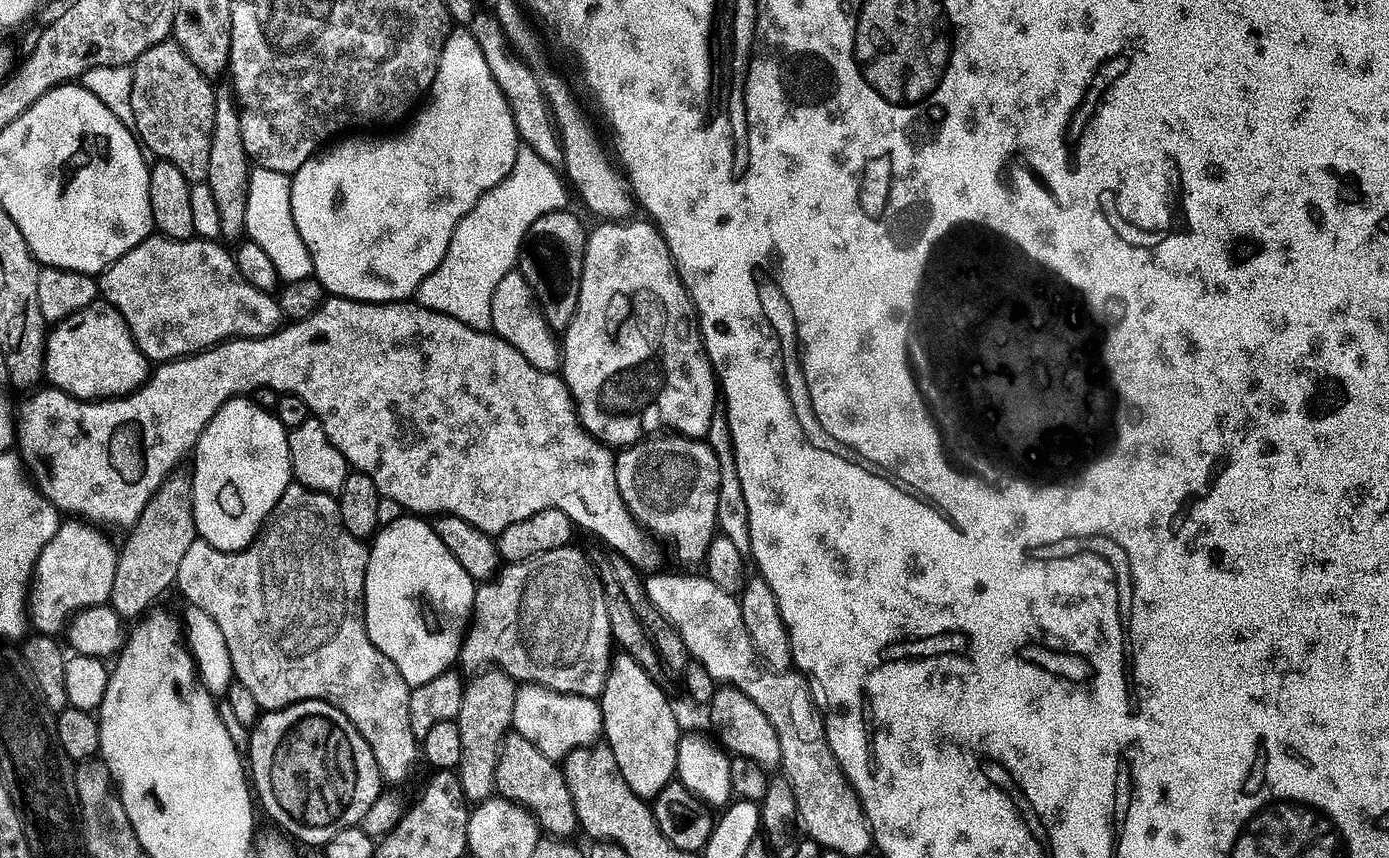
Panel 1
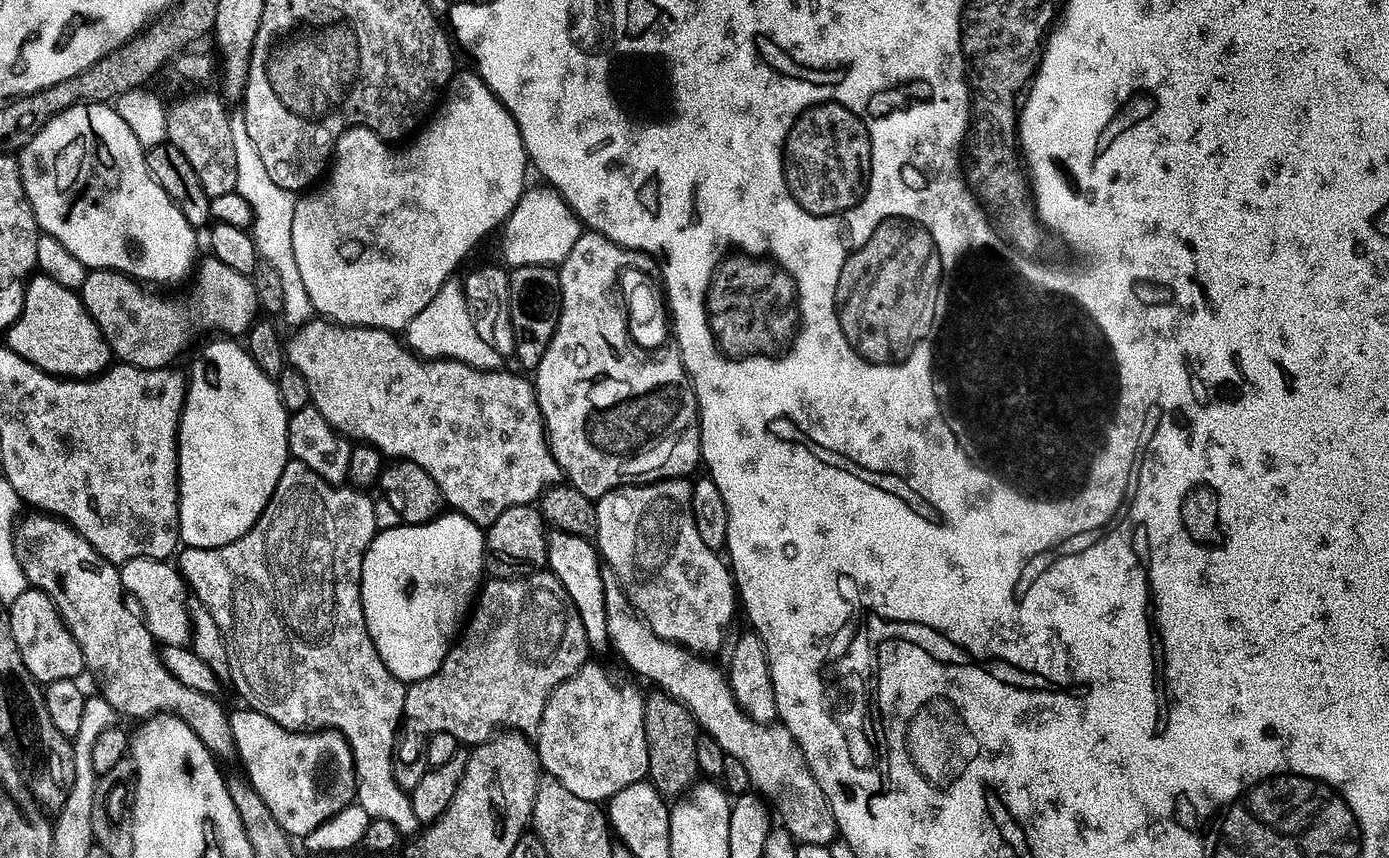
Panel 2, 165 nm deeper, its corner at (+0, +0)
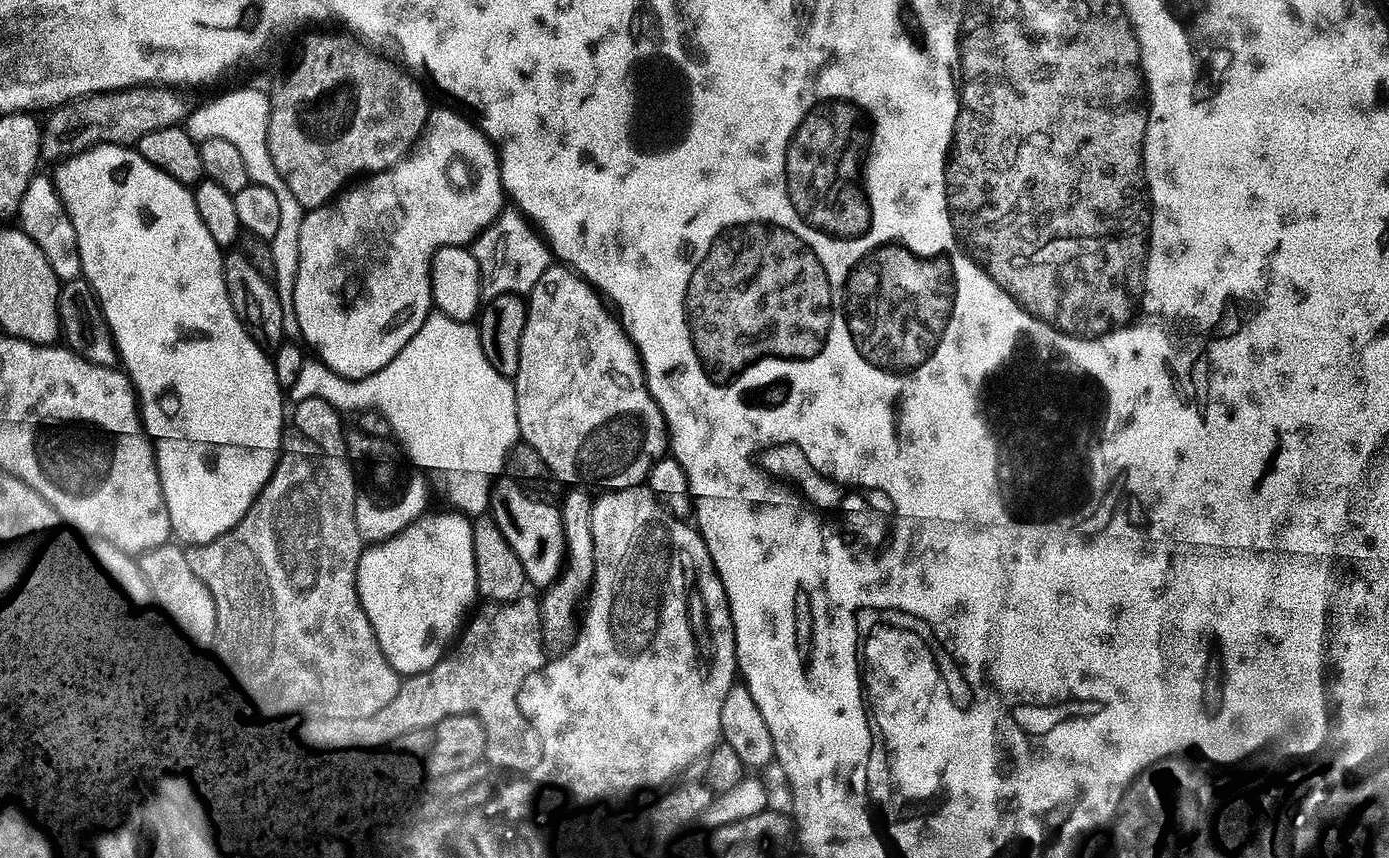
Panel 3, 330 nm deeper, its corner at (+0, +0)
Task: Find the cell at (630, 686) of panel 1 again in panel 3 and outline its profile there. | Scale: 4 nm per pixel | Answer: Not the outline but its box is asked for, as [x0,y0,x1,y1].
[490,478,568,590]

